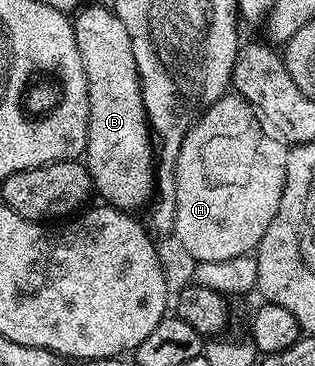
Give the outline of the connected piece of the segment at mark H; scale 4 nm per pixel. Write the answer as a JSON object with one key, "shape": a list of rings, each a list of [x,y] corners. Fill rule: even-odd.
{"shape":[[[237,94],[222,96],[190,128],[181,143],[174,168],[176,219],[172,234],[194,261],[223,261],[249,255],[258,246],[279,209],[288,152],[287,145],[265,128],[254,108]]]}

